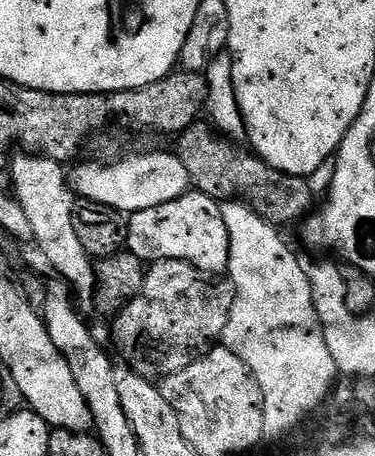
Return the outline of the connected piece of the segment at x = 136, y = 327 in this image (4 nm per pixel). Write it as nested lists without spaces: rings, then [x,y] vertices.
[[[163,258],[152,263],[145,271],[143,288],[134,298],[128,299],[125,307],[112,319],[114,322],[113,330],[111,326],[111,338],[113,334],[113,342],[117,345],[118,352],[125,357],[122,358],[124,365],[144,378],[164,380],[175,372],[183,372],[183,368],[196,362],[224,335],[227,328],[227,320],[233,307],[233,294],[226,283],[225,286],[221,280],[210,280],[190,262]]]

